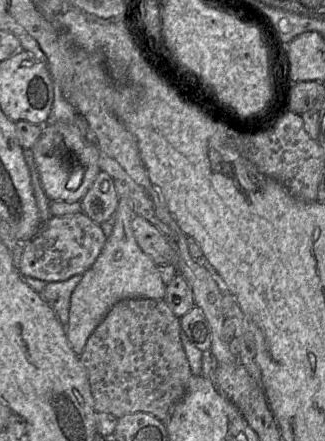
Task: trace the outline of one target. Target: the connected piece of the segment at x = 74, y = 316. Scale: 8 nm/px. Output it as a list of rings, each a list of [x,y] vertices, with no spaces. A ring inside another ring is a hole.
[[[119,198],[113,215],[111,234],[93,263],[82,275],[74,289],[69,309],[66,336],[73,351],[80,356],[86,343],[112,307],[124,299],[163,299],[166,285],[161,280],[157,265],[138,246],[132,231],[132,219],[136,216],[128,199]]]

